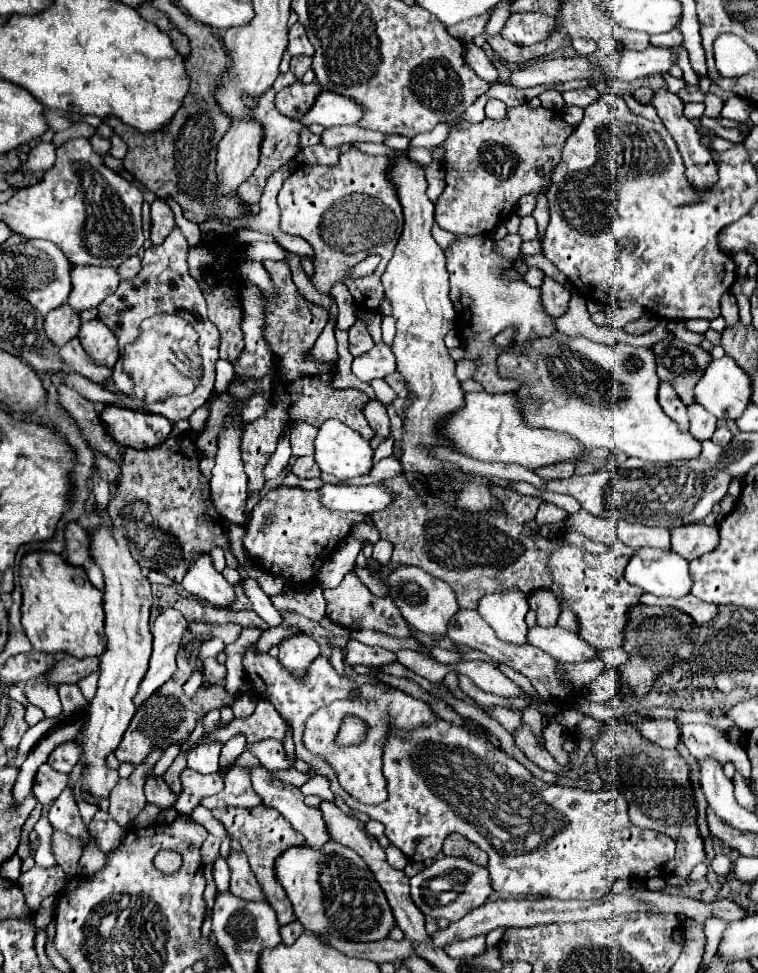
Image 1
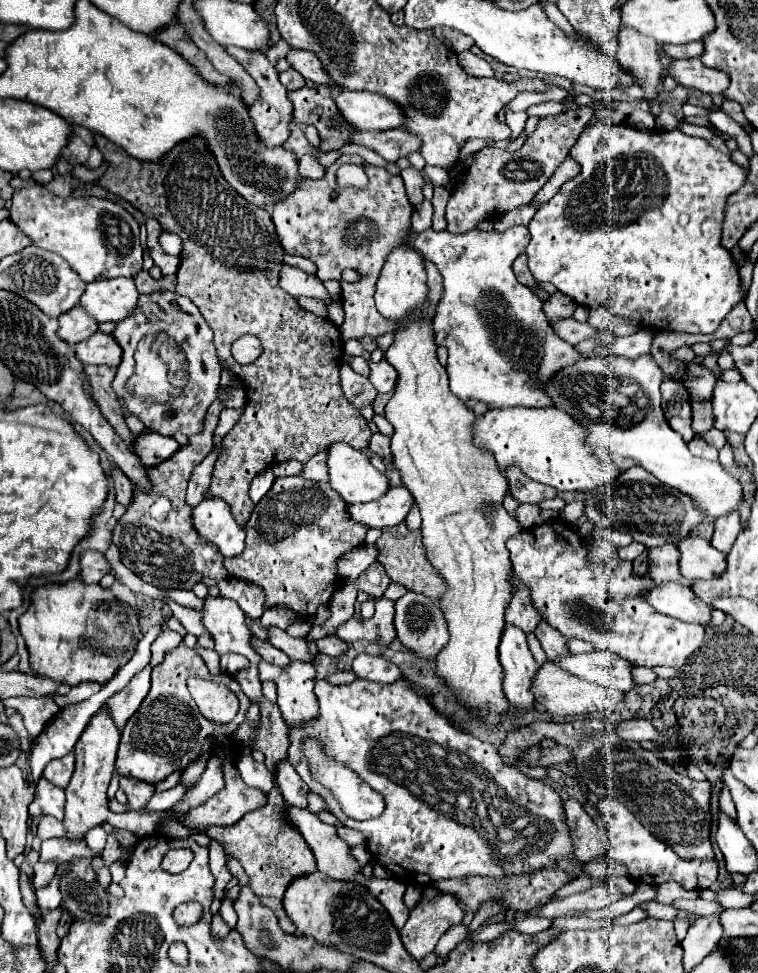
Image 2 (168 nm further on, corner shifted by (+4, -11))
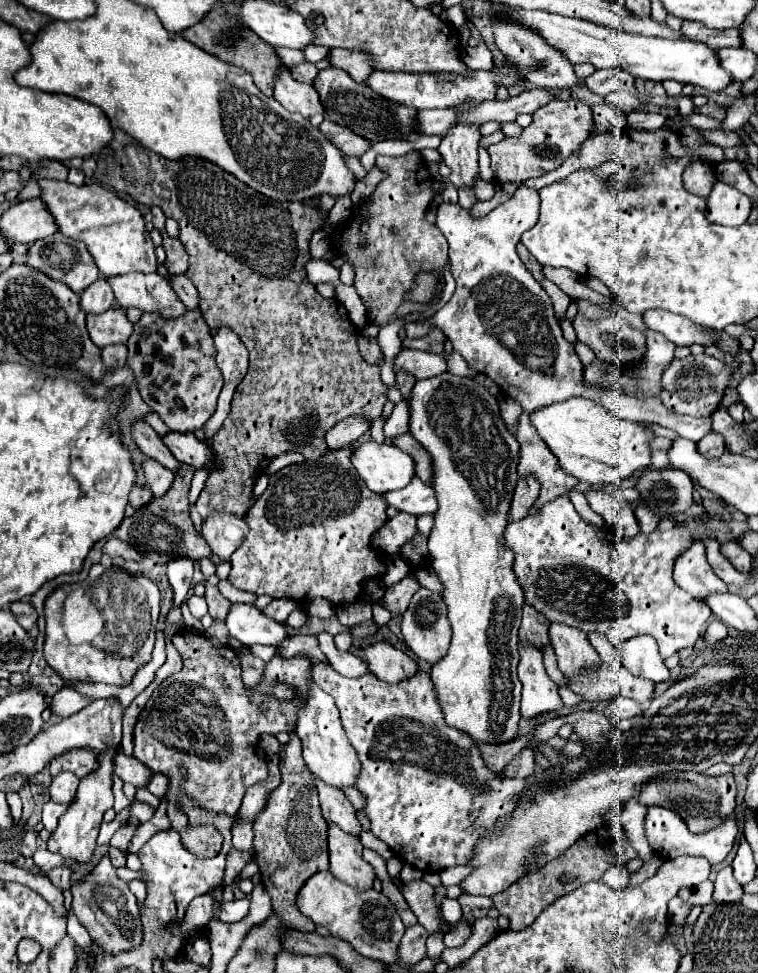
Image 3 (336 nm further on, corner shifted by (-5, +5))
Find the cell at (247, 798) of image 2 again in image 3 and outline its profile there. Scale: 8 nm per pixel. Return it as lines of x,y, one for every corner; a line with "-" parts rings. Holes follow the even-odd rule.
187,630
177,632
173,636
173,644
183,656
183,668
181,668
181,672
163,680
153,690
153,696
149,698
149,702
143,708
139,722
135,726
135,752
133,752
133,756
139,762
143,762
151,772
155,772
155,774
159,772
159,774
167,776
169,788
163,794
163,798
168,801
167,816
171,820
171,828
177,830
179,834
183,834
185,848
189,852
193,852
193,842
189,842
189,834
193,832
193,828
189,828
187,816
176,805
177,796
189,794
208,811
221,812
229,816
237,815
241,807
241,800
245,796
245,790
267,778
267,762
257,758
257,754
255,754
259,736
261,734
289,732
291,728
295,730
297,714
309,696
309,676
311,676
313,662
307,660
305,656
293,656
293,658
283,660
277,652
275,658
265,664
263,686
249,688
241,680
241,664
235,656
233,648
217,648
211,644
211,640
207,636
187,632
-
273,682
289,682
291,686
299,688
299,698
293,702
273,700
271,696
267,696
267,688

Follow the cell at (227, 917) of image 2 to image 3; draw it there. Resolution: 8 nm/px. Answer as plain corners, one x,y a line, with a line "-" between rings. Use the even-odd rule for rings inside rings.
235,900
235,902
225,902
221,912
219,912
219,920
221,922
239,922
247,916
249,912
249,900

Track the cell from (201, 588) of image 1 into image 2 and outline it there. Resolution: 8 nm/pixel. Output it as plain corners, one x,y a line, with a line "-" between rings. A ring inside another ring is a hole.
206,596
202,602
202,624
216,640
214,650
218,654
238,652
252,662
254,670
258,670
258,660
262,658
250,648
252,632
244,624
246,616
240,606
234,600
222,596

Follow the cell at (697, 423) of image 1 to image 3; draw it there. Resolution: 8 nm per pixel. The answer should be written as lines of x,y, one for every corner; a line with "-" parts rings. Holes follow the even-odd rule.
709,432
705,438
697,442
697,448
699,452
703,452
703,456
715,458
725,452
725,442
723,442
723,436
719,436
717,432

